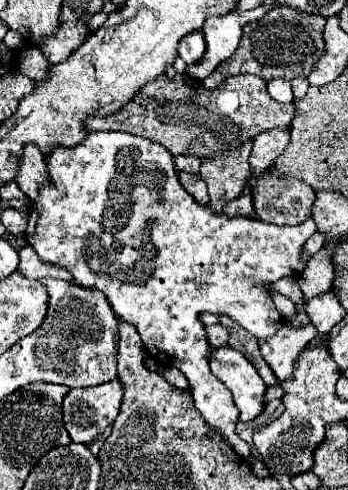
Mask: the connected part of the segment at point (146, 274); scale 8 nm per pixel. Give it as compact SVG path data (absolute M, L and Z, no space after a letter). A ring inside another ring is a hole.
M95 131L95 133L89 133L85 137L85 141L81 141L79 145L75 147L57 147L53 149L47 157L43 153L43 159L45 159L45 165L47 165L47 173L49 173L49 181L51 181L51 187L49 183L47 185L41 185L39 187L39 197L32 202L32 207L29 211L28 225L25 232L27 241L39 253L39 257L47 263L55 263L59 267L65 267L73 277L75 277L75 283L77 285L83 285L83 287L93 287L93 289L99 289L107 295L113 311L123 317L125 321L129 321L137 333L141 335L141 341L143 345L149 349L147 353L151 357L155 357L155 361L159 361L159 365L163 367L177 367L189 381L189 387L191 387L191 393L193 393L193 401L197 405L197 409L201 411L203 419L207 421L207 425L211 425L213 429L221 431L225 441L241 455L241 457L249 457L251 455L251 447L239 439L239 435L235 433L235 425L237 425L237 417L239 417L239 409L235 407L233 399L231 399L231 393L229 389L209 371L209 355L211 355L211 347L207 343L207 333L205 333L205 325L201 323L201 313L219 313L219 315L227 315L231 317L233 321L237 321L243 329L247 329L251 335L255 335L257 339L263 339L263 337L271 337L277 327L283 323L281 315L277 313L265 285L267 283L273 283L273 281L279 281L283 277L291 277L291 275L301 275L307 267L307 261L309 261L309 255L305 253L305 241L317 231L315 227L315 221L309 217L305 223L301 225L295 225L295 227L277 227L277 225L271 225L271 223L265 223L265 221L259 221L259 219L249 219L249 217L227 217L225 213L213 213L213 209L209 207L201 207L185 189L183 185L179 183L179 173L175 169L175 163L173 163L173 155L159 143L151 141L151 139L145 139L145 137L137 137L137 135L131 135L131 133L123 133L123 131Z

